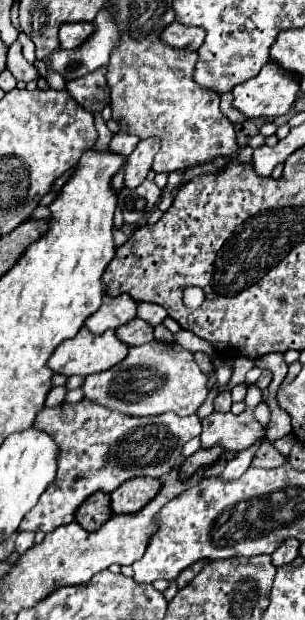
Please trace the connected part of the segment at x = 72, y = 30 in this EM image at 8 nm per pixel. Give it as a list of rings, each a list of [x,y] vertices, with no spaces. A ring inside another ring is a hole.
[[[69,23],[59,29],[61,49],[77,49],[93,35],[93,23]]]

